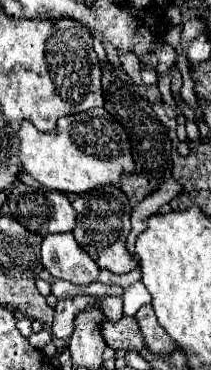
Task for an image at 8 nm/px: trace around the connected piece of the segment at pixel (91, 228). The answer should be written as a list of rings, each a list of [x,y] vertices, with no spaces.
[[[104,187],[102,193],[94,191],[82,197],[76,197],[72,201],[72,207],[78,211],[78,223],[72,231],[78,239],[78,245],[94,255],[94,261],[100,269],[112,271],[112,273],[128,273],[136,269],[136,261],[128,255],[124,247],[124,239],[130,233],[130,205],[126,195],[120,191],[120,187]]]

